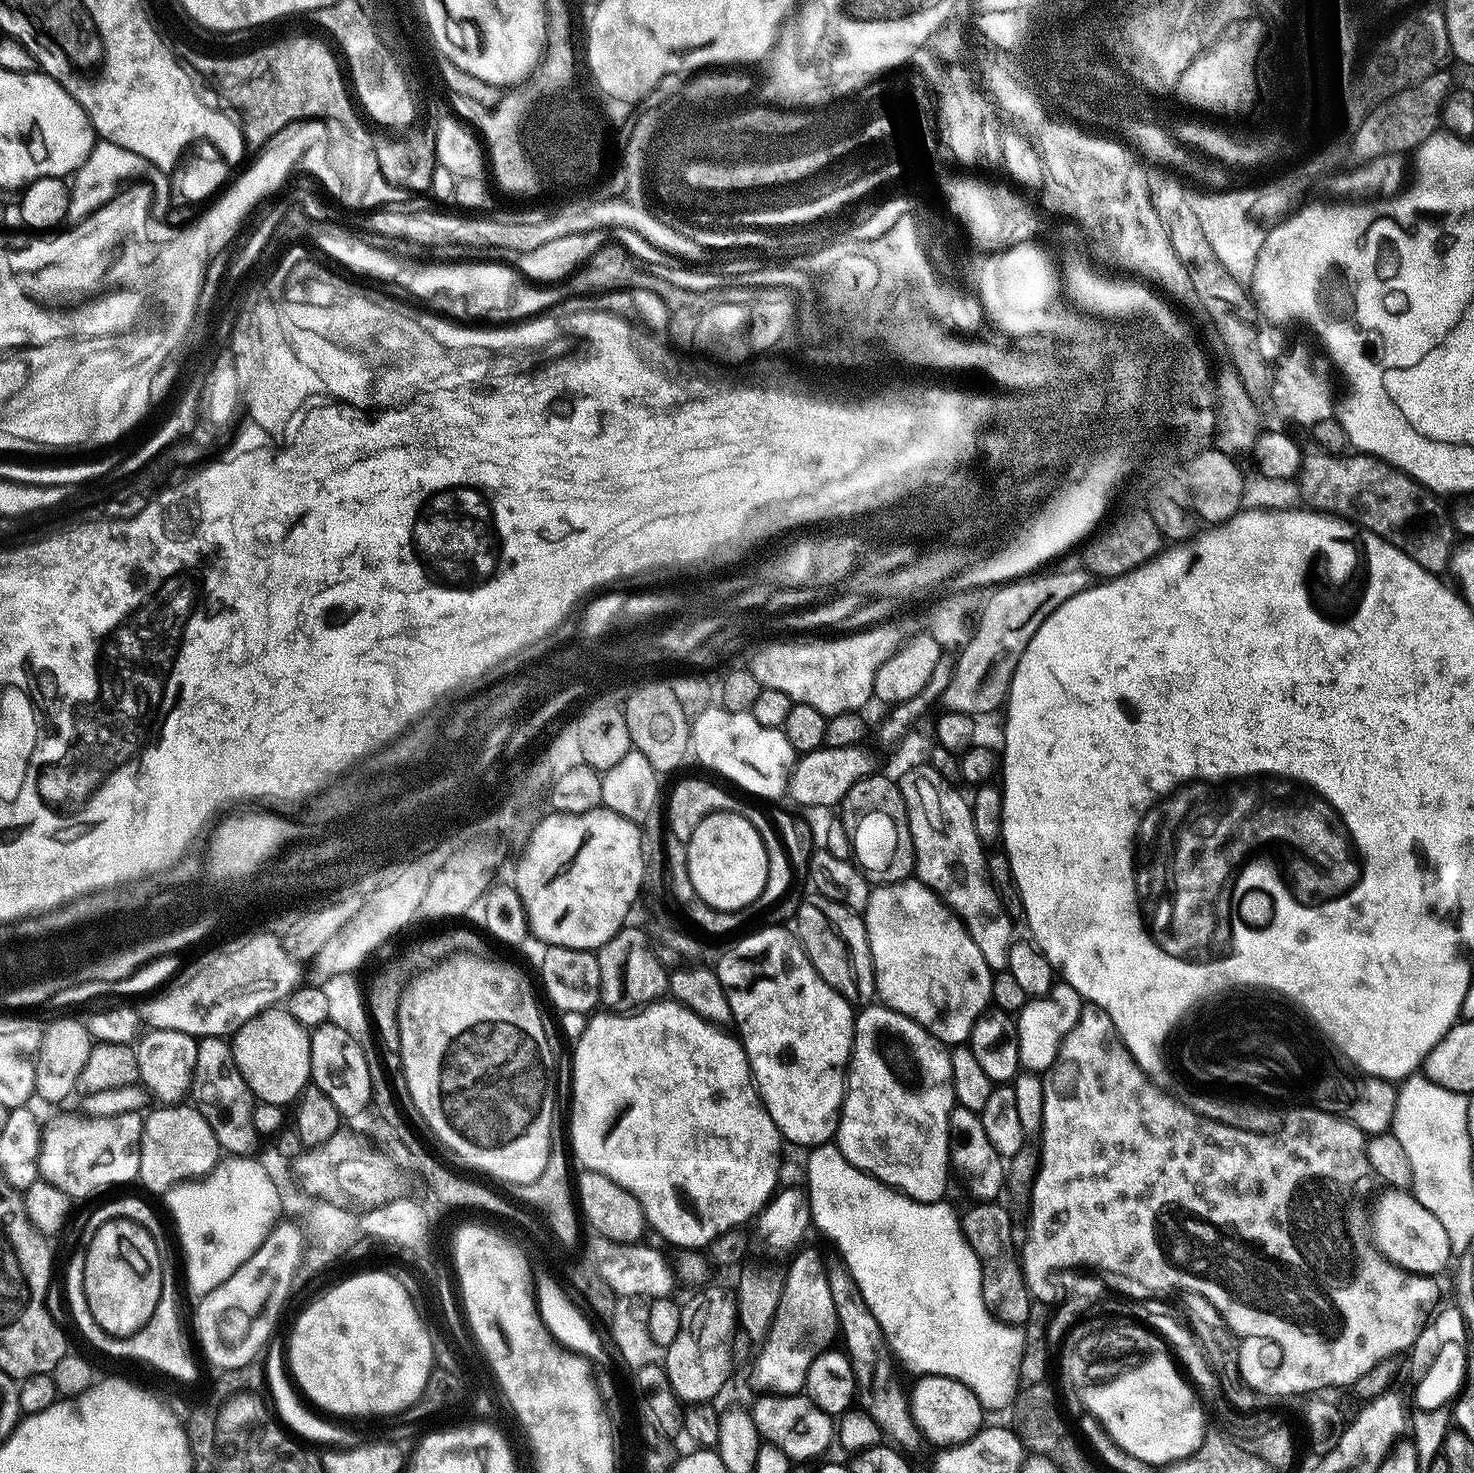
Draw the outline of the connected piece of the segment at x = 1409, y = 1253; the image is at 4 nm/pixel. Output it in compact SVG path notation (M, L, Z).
M1385 1187L1385 1192L1370 1208L1370 1240L1377 1252L1407 1272L1419 1272L1421 1276L1435 1277L1454 1256L1450 1240L1442 1224L1422 1202L1418 1202L1411 1191Z

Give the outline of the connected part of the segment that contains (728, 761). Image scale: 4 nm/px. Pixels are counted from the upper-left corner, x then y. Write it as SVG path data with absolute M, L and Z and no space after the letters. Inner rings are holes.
M716 704L693 717L690 746L693 755L696 754L706 767L730 778L744 791L766 800L785 797L792 769L798 759L783 729L759 725L751 711L733 713Z

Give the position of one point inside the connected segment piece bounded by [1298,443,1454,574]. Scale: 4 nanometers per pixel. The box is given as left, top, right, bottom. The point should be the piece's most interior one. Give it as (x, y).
(1363, 489)

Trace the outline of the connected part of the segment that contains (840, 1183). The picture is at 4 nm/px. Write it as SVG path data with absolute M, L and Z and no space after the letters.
M834 1142L820 1144L807 1153L808 1156L808 1184L806 1191L809 1198L810 1210L814 1228L825 1232L836 1243L839 1259L854 1274L854 1282L858 1282L858 1290L862 1290L862 1298L866 1298L866 1306L870 1306L870 1314L878 1318L878 1326L882 1326L882 1334L888 1341L888 1347L895 1359L900 1360L920 1376L945 1376L962 1382L978 1398L978 1402L989 1413L996 1412L999 1408L1007 1409L1016 1398L1018 1389L1021 1387L1019 1380L1019 1363L1022 1362L1024 1348L1024 1333L1017 1325L1003 1324L992 1315L992 1311L986 1306L982 1298L982 1274L980 1263L974 1254L974 1250L966 1242L966 1238L960 1229L960 1216L958 1212L948 1205L948 1202L939 1204L923 1204L910 1197L902 1195L894 1188L887 1188L882 1182L875 1180L870 1174L858 1170L840 1152L840 1147Z

